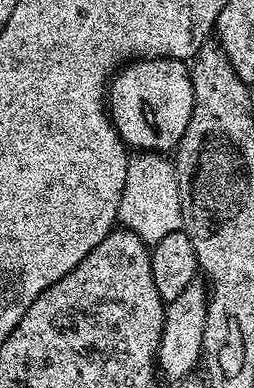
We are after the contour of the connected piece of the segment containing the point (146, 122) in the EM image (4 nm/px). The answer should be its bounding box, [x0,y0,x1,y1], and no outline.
[109,59,193,153]

